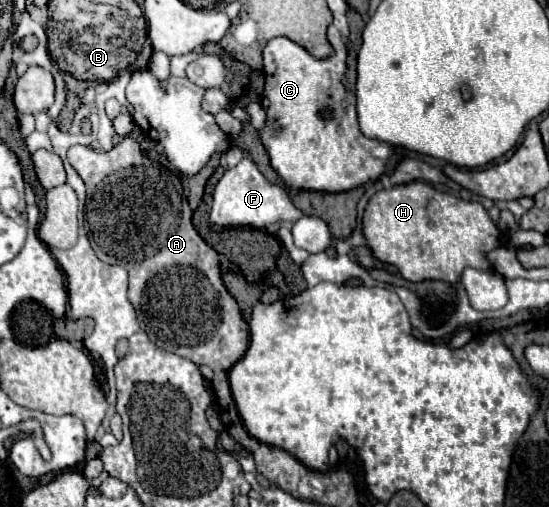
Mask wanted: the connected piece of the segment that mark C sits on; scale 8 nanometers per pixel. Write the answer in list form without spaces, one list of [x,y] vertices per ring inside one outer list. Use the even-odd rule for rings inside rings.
[[[329,26],[329,42],[335,54],[327,60],[313,58],[305,48],[289,38],[273,38],[263,48],[265,66],[265,96],[269,98],[267,114],[281,124],[279,132],[259,132],[261,142],[269,154],[271,166],[293,190],[313,192],[347,192],[377,180],[385,172],[385,162],[375,158],[373,148],[381,146],[379,140],[365,138],[357,124],[355,94],[345,90],[341,76],[345,74],[347,48],[339,30]],[[331,108],[333,118],[323,120],[321,110]]]

